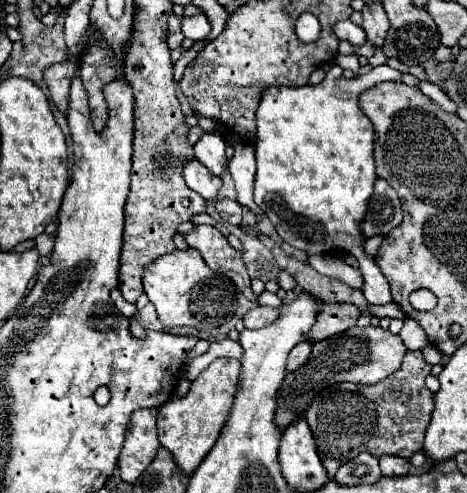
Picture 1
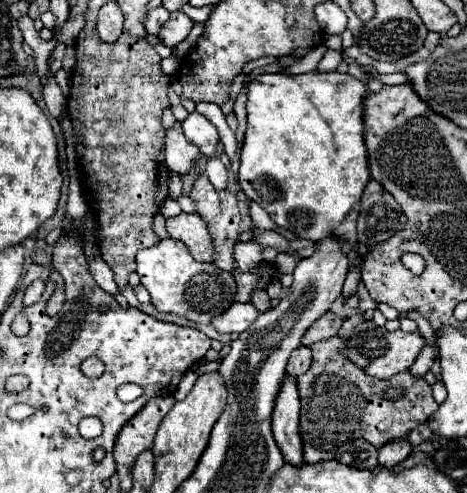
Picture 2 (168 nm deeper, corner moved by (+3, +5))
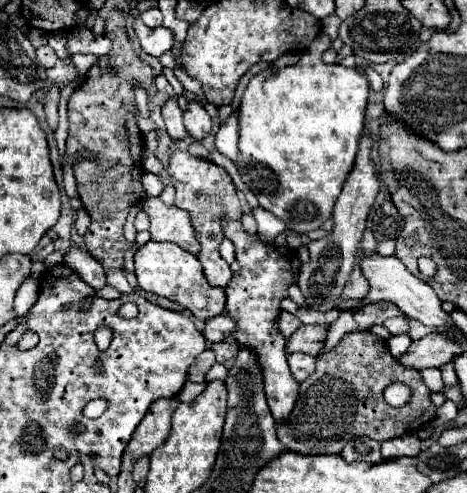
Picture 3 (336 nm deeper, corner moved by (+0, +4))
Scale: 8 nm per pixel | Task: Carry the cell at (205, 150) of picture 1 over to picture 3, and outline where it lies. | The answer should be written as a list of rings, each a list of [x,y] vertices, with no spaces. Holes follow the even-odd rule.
[[[188,102],[188,108],[184,110],[184,126],[194,140],[202,142],[212,130],[212,120],[198,102]]]

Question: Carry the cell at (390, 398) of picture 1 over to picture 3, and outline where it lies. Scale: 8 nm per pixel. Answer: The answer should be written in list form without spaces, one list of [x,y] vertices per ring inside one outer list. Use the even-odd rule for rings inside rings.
[[[364,330],[364,332],[348,332],[338,342],[338,346],[330,352],[320,352],[316,356],[316,370],[312,376],[308,376],[300,384],[300,396],[296,400],[296,406],[290,414],[290,418],[278,426],[278,440],[286,450],[298,452],[298,454],[340,454],[342,448],[356,436],[368,436],[372,440],[384,442],[392,440],[406,432],[416,432],[420,426],[428,424],[436,416],[436,406],[430,400],[430,390],[422,382],[420,372],[412,368],[404,368],[400,364],[394,364],[390,358],[378,360],[378,338],[376,334]],[[392,382],[404,382],[412,388],[412,400],[402,408],[394,410],[388,408],[388,404],[378,402],[378,396],[382,396],[382,390]]]

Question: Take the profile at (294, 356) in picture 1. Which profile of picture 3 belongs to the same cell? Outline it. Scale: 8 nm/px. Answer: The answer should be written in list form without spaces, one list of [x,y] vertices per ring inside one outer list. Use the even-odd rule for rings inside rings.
[[[294,352],[294,354],[288,354],[288,364],[290,364],[290,370],[294,374],[294,378],[298,382],[306,380],[312,370],[314,370],[314,356],[310,354],[302,354],[302,352]]]

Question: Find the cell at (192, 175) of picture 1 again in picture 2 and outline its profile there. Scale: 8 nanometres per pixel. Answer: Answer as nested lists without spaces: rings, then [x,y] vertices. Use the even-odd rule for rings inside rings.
[[[179,121],[171,129],[167,129],[165,135],[167,135],[165,137],[165,163],[167,163],[167,167],[179,175],[187,173],[193,167],[195,159],[199,157],[199,149],[191,141],[187,141]]]

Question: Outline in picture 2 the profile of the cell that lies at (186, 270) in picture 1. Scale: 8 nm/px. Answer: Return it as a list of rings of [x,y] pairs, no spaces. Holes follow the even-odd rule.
[[[163,239],[157,245],[137,253],[137,275],[151,295],[151,303],[161,313],[183,315],[195,323],[209,323],[235,303],[233,275],[213,267],[213,263],[197,263],[191,253],[175,239]]]

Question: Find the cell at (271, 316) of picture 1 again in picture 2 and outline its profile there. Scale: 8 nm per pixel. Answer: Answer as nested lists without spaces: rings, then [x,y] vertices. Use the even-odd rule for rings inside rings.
[[[235,303],[225,313],[211,319],[211,325],[219,333],[243,333],[255,319],[259,311],[253,307],[253,303]]]

